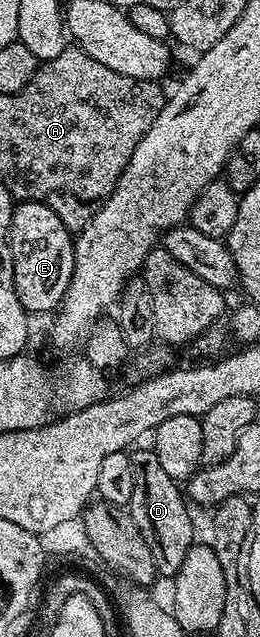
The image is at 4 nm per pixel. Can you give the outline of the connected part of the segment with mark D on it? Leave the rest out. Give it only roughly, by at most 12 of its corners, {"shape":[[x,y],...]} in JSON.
{"shape":[[149,447],[129,453],[127,508],[158,574],[176,577],[195,543],[179,482]]}

